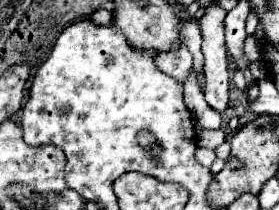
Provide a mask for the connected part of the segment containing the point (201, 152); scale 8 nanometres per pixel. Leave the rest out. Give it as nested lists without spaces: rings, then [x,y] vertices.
[[[196,147],[196,151],[194,151],[194,157],[196,157],[196,161],[198,161],[200,165],[204,165],[204,167],[210,167],[210,165],[212,165],[212,161],[216,159],[216,153],[214,153],[212,149]]]

